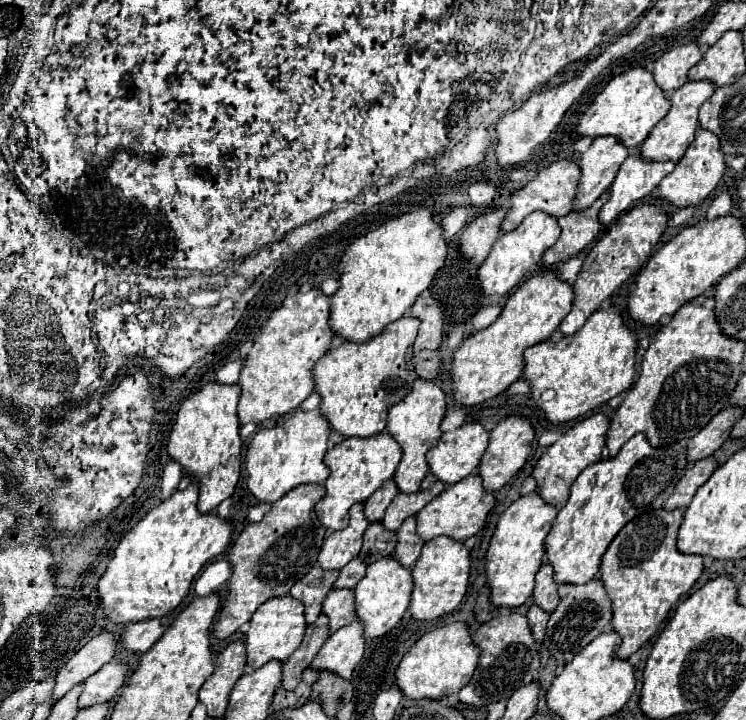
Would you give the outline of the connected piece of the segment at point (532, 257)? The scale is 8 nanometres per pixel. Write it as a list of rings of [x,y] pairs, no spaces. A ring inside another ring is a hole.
[[[541,211],[531,213],[515,231],[503,233],[495,241],[489,257],[481,263],[481,267],[477,271],[477,281],[481,285],[481,291],[489,297],[509,295],[525,279],[529,269],[539,263],[545,249],[549,249],[559,239],[559,235],[561,235],[561,229],[557,225],[557,219],[547,213],[541,213]]]

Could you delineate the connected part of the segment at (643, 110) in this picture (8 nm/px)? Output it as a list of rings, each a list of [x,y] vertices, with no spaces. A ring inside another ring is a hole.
[[[643,67],[629,69],[627,73],[611,79],[605,89],[593,99],[593,103],[585,109],[577,123],[577,135],[591,139],[611,135],[617,137],[629,149],[639,147],[649,135],[649,131],[655,127],[655,123],[659,123],[667,115],[669,107],[669,97],[665,97],[665,93],[657,87],[649,71],[645,71]]]

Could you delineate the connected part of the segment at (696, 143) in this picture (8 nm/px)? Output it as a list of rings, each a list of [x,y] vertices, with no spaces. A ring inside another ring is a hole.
[[[699,129],[695,133],[693,143],[687,147],[685,155],[675,165],[673,173],[667,175],[659,183],[659,197],[663,201],[667,201],[669,205],[673,205],[675,209],[685,209],[685,207],[691,207],[691,205],[699,205],[717,187],[719,179],[723,177],[723,171],[725,171],[725,159],[719,151],[717,137],[711,131]]]

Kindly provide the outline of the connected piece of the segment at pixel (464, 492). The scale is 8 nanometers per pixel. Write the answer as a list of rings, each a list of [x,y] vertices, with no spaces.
[[[473,473],[473,475],[465,477],[463,481],[459,481],[457,485],[445,487],[445,491],[437,499],[433,499],[427,507],[423,507],[415,515],[415,521],[417,521],[415,533],[425,543],[435,539],[435,537],[441,537],[441,535],[447,535],[447,537],[451,537],[455,541],[465,541],[465,539],[473,537],[477,531],[481,531],[493,503],[495,503],[493,493],[485,491],[483,483],[481,483],[481,477]]]

